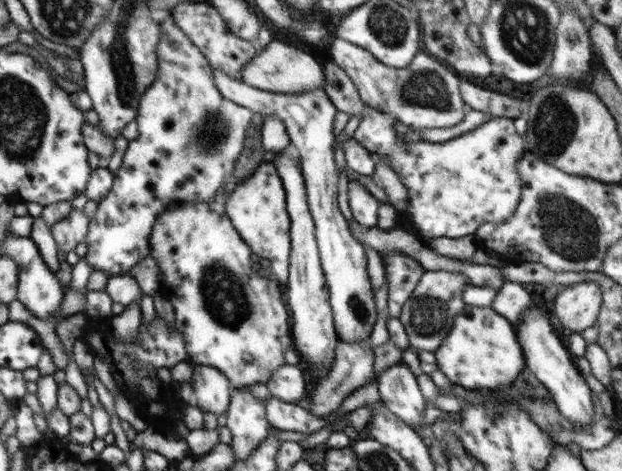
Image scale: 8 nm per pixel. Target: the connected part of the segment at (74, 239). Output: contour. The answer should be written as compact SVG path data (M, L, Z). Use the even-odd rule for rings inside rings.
M72 210L68 217L62 218L51 227L53 238L57 245L57 251L75 251L75 247L86 241L89 223L92 215L83 210Z

